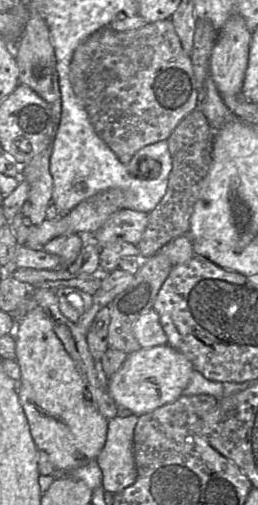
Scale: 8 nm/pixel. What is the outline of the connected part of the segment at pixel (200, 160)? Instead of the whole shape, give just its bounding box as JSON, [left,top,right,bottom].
[137,110,215,259]

